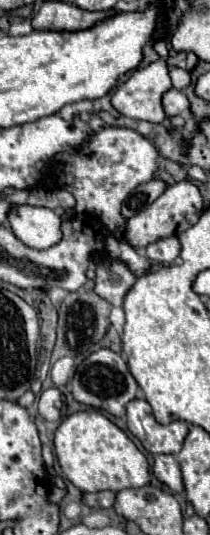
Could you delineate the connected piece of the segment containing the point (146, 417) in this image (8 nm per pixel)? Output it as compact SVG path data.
M132 400L126 406L128 430L152 454L178 454L188 434L188 424L178 420L172 424L158 424L146 400Z

